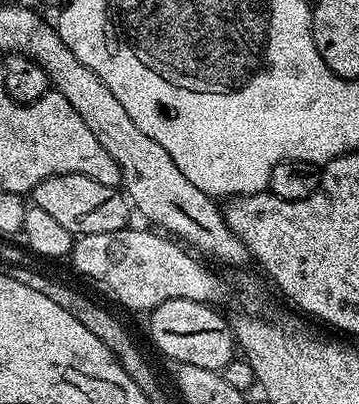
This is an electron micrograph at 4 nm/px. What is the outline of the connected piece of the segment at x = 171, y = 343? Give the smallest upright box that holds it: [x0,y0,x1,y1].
[149,299,236,373]

